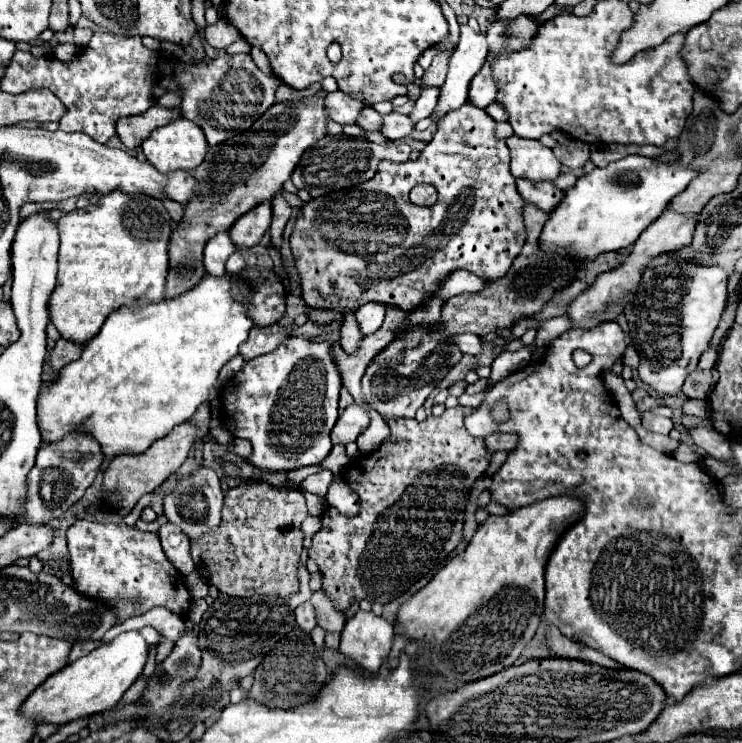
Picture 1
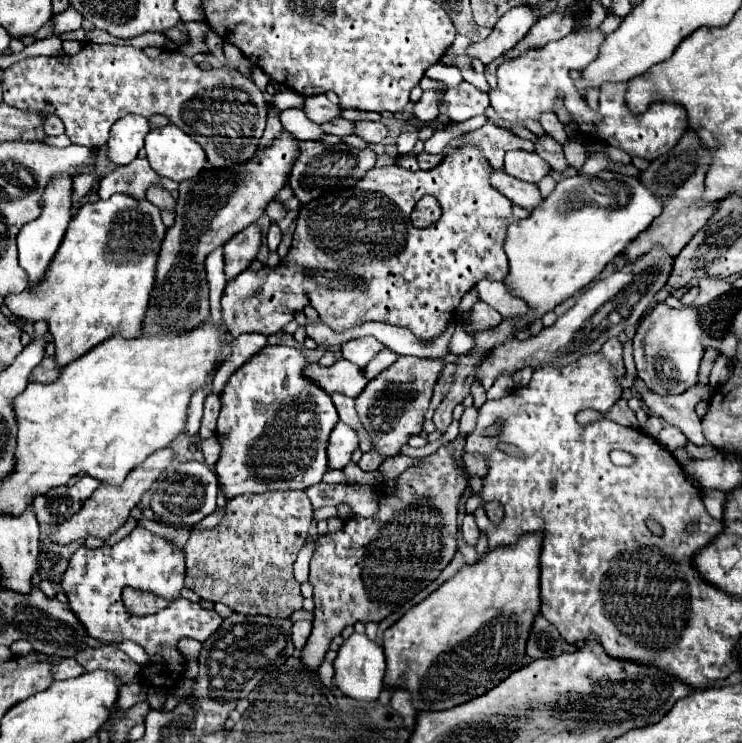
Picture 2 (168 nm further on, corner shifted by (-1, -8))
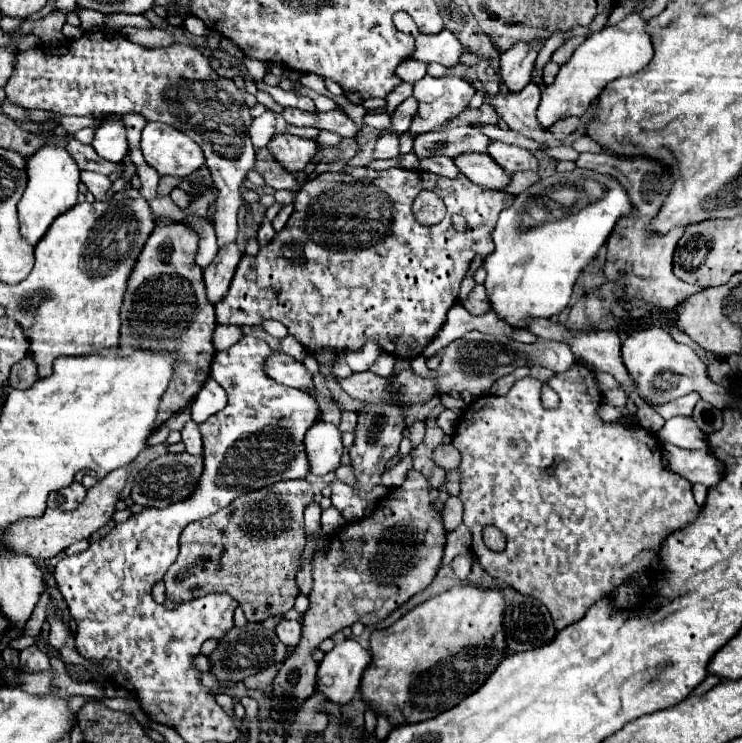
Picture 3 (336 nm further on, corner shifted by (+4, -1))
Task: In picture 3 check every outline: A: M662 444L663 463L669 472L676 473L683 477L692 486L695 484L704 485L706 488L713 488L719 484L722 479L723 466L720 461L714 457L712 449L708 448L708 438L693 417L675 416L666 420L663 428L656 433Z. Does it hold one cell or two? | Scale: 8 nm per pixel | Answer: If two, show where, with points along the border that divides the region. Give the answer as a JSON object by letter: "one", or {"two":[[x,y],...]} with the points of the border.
{"A":{"two":[[663,443],[670,442],[676,446],[691,449],[707,447]]}}

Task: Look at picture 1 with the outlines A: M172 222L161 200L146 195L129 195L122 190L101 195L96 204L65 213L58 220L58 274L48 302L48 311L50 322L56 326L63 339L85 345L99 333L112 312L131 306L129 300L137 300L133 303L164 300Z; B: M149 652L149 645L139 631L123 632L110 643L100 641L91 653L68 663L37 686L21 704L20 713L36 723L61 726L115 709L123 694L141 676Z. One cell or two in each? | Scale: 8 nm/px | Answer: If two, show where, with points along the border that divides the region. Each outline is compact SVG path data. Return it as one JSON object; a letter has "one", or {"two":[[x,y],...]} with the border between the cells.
{"A":"one","B":"one"}

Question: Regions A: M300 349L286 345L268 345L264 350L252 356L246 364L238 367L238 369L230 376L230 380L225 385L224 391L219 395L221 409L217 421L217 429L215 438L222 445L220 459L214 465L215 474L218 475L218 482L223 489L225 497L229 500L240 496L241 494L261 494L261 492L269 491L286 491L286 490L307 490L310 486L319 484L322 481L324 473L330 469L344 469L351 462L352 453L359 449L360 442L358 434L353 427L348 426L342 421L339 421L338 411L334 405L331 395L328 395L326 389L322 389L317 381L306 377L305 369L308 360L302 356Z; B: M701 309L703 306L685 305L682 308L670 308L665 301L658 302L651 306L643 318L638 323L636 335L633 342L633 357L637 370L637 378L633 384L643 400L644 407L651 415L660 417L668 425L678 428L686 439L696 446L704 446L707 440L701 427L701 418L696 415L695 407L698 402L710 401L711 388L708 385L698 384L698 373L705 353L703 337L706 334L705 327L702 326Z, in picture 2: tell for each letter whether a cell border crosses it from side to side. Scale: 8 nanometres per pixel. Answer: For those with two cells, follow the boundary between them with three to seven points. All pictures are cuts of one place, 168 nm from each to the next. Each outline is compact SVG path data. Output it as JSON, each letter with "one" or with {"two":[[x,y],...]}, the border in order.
{"A":{"two":[[339,421],[330,432],[328,445],[325,448],[329,467]]},"B":{"two":[[637,378],[651,391],[663,395],[681,393],[697,384]]}}

